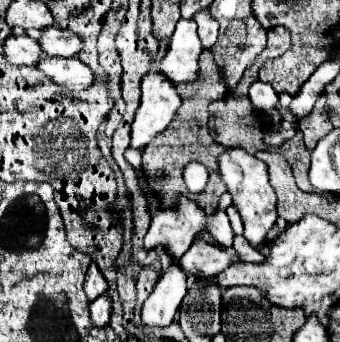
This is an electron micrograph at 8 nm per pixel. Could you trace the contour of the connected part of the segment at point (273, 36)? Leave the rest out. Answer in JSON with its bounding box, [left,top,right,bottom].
[259,27,291,57]

